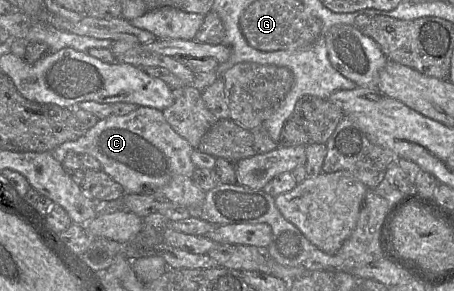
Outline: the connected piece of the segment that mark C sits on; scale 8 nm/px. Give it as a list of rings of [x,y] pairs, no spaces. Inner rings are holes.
[[[138,107],[127,115],[118,116],[111,114],[106,118],[100,119],[96,125],[77,140],[65,142],[55,148],[52,151],[52,155],[62,163],[68,153],[89,154],[100,162],[102,171],[123,187],[124,194],[144,193],[154,196],[158,200],[167,200],[161,193],[161,187],[168,184],[178,175],[192,177],[196,168],[191,160],[192,151],[192,146],[173,130],[162,111],[152,107]]]

